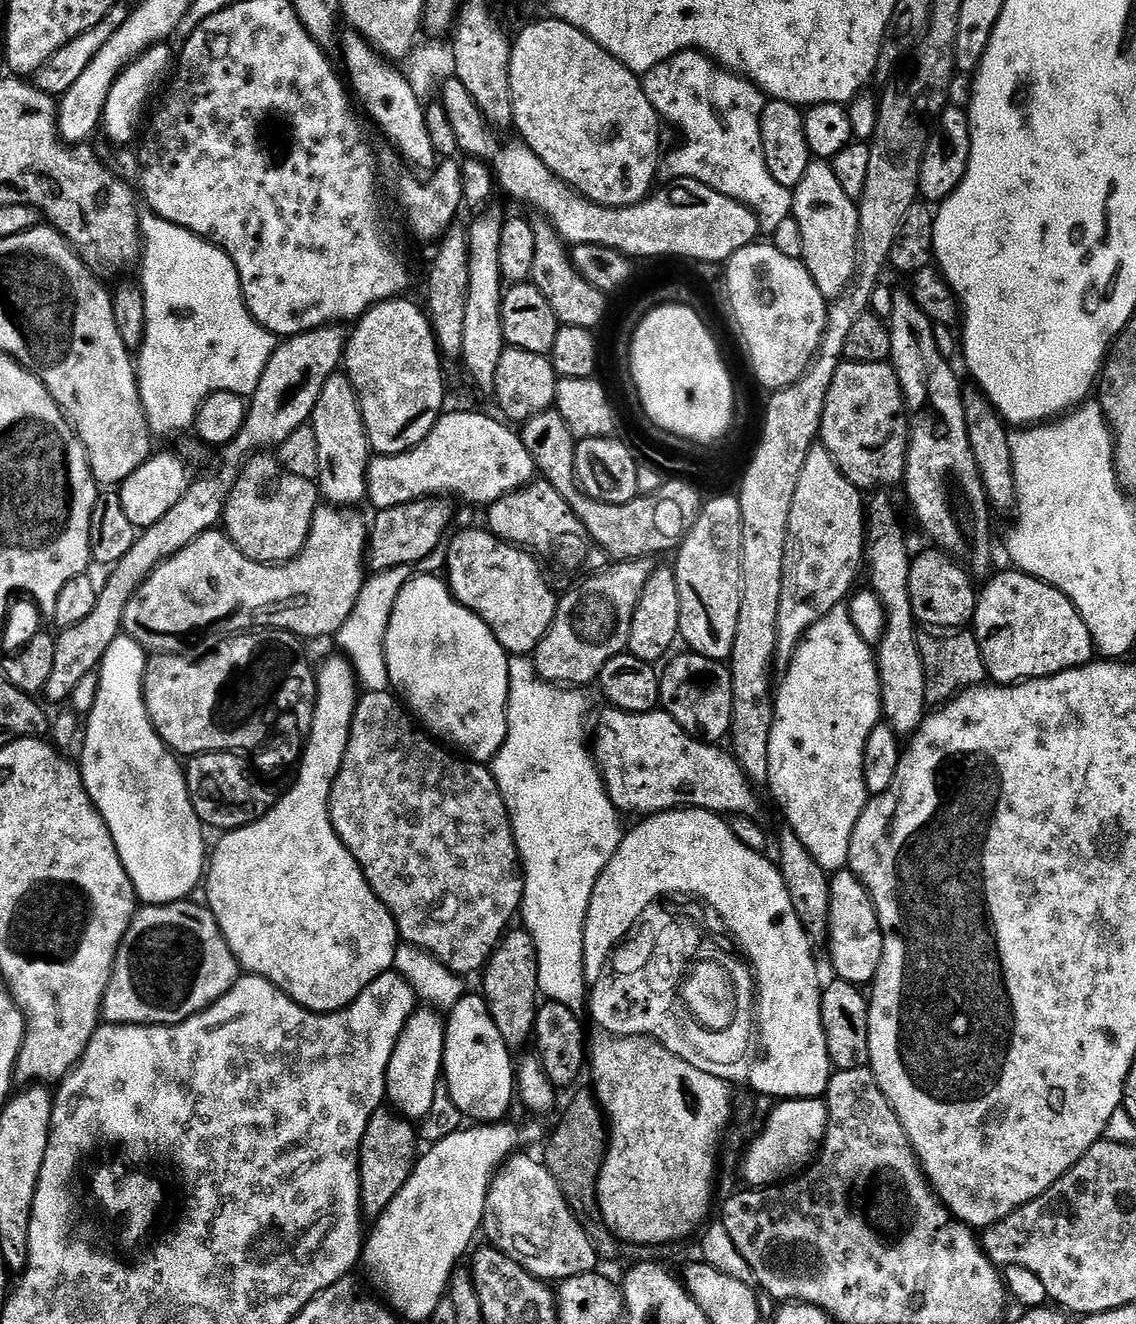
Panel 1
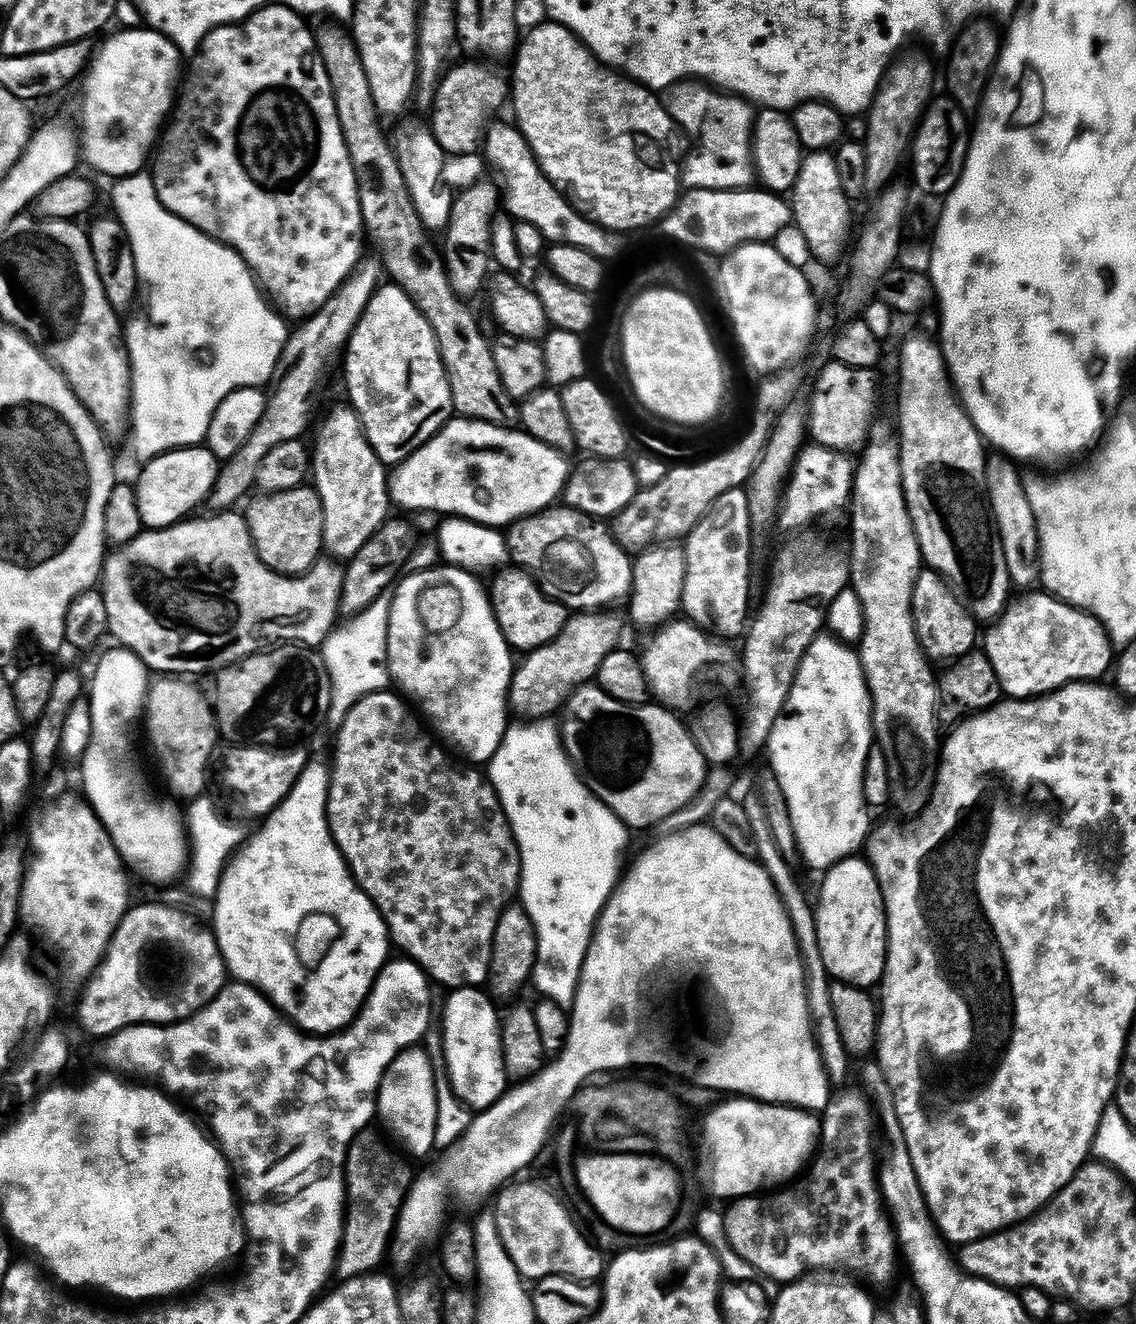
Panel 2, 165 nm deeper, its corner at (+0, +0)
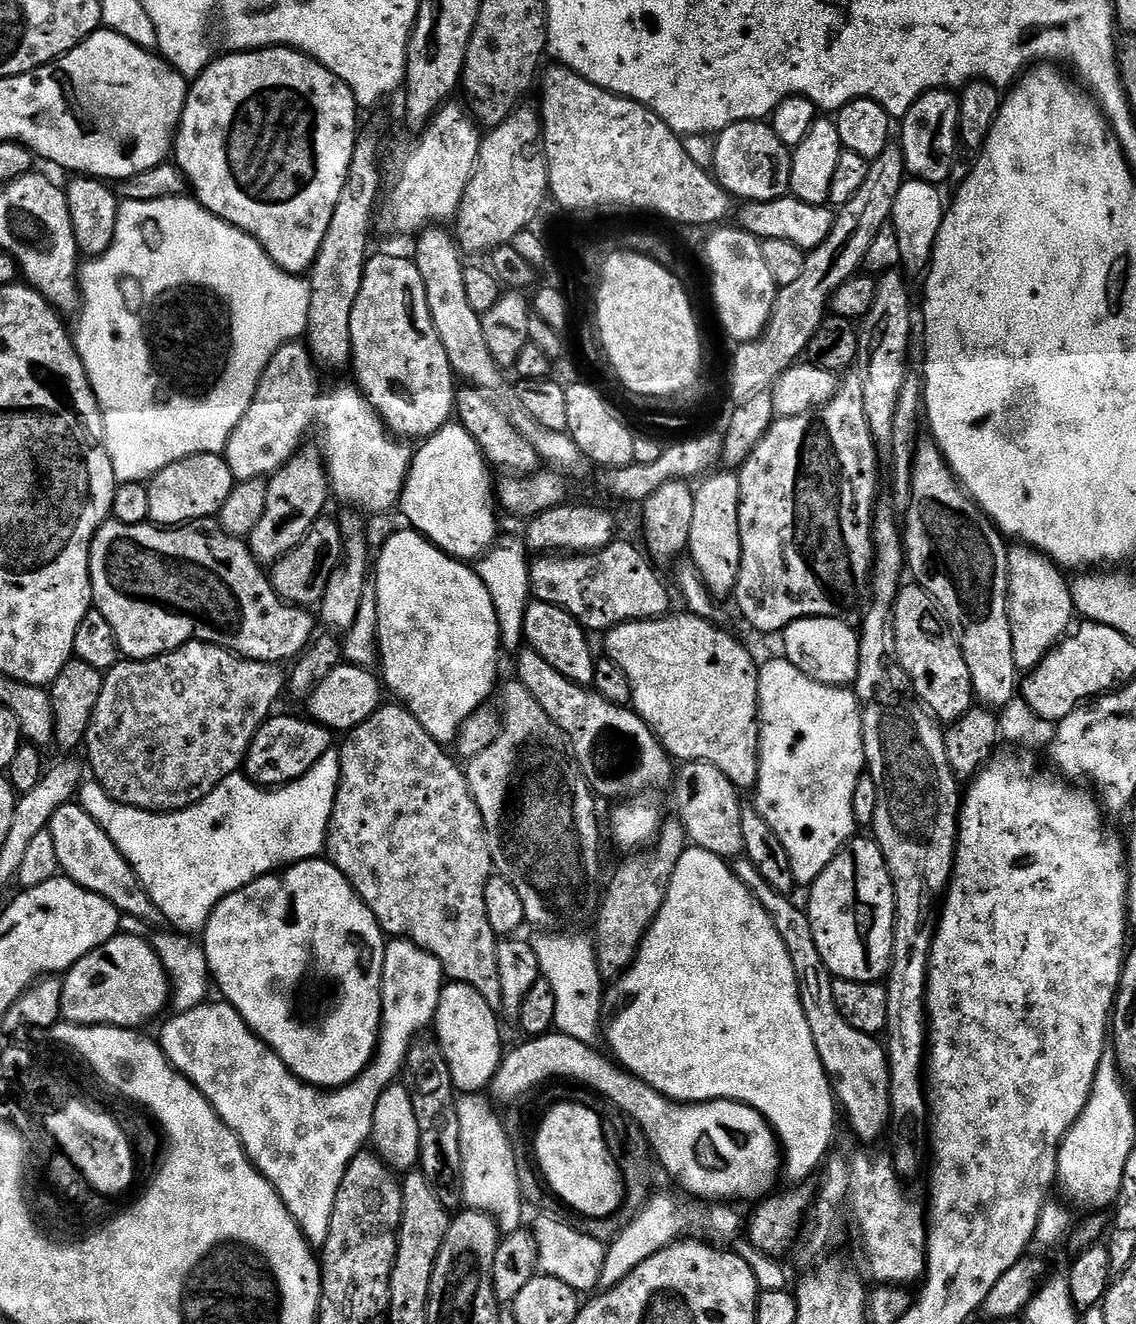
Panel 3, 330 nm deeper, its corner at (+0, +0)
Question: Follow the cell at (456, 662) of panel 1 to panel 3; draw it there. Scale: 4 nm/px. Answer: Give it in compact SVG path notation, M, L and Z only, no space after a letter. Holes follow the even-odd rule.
M407 531L394 533L385 542L380 557L374 560L378 664L384 667L382 680L387 691L392 691L397 696L393 697L422 722L422 730L430 738L448 746L455 741L466 718L489 703L488 695L496 682L496 655L502 652L498 618L491 595L476 570L448 556L419 532Z

